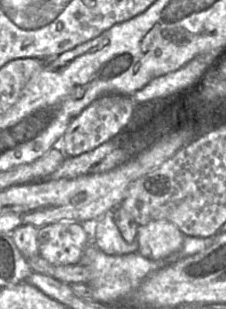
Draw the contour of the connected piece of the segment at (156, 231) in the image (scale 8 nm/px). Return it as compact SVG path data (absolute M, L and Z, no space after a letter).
M154 220L137 228L137 252L151 260L160 260L181 249L184 234L166 220Z

